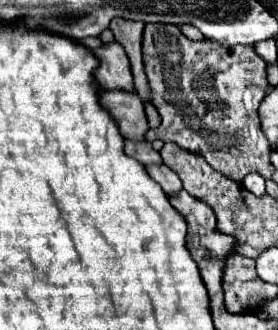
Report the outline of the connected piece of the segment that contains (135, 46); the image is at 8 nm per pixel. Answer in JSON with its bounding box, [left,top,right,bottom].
[110,19,150,101]

